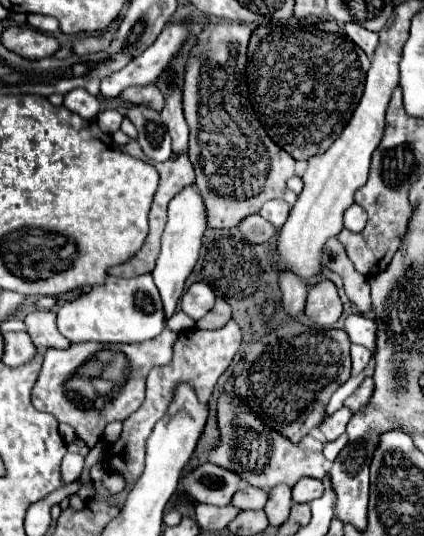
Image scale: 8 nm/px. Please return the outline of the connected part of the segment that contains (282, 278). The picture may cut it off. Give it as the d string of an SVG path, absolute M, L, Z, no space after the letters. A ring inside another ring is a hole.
M279 269L279 287L283 293L283 311L287 317L297 317L305 309L305 299L307 299L307 285L303 281L287 271Z

